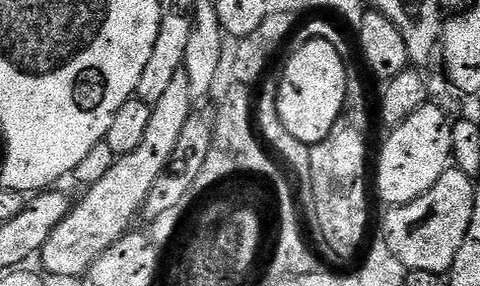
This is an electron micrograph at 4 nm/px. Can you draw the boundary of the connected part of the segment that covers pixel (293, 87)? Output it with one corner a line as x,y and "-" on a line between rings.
315,38
305,39
305,44
284,64
284,73
278,76
280,89
276,95
278,114
282,118
282,126
298,138
298,142
306,142
309,146
322,142
326,134
338,122
338,114
344,108
346,98
346,78
349,65
345,57
340,55
330,42

